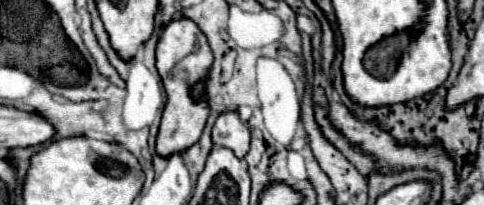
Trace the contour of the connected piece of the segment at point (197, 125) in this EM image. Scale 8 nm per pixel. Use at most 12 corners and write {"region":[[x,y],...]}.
{"region":[[192,19],[162,27],[156,69],[168,101],[158,155],[200,139],[214,55]]}

